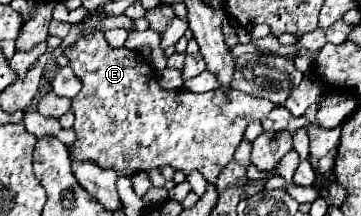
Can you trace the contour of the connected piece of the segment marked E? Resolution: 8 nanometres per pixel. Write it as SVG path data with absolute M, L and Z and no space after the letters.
M89 33L89 35L83 35L77 43L73 43L73 45L65 51L65 55L69 57L71 69L75 71L75 75L77 75L77 77L81 79L81 83L83 83L83 89L73 97L73 109L71 109L71 111L73 111L73 115L75 115L75 125L73 125L73 129L75 129L75 133L77 133L77 141L71 145L69 151L71 151L73 159L91 159L91 161L95 161L99 167L103 167L103 169L113 169L113 171L117 171L117 173L133 175L133 173L137 173L137 171L151 171L151 169L159 169L161 165L171 165L171 167L175 167L175 169L183 169L185 173L189 173L191 169L197 169L207 181L215 183L215 181L217 181L217 175L219 175L219 171L225 167L225 163L231 163L231 161L233 161L233 153L235 153L237 145L239 145L241 139L243 139L245 127L247 127L251 121L255 121L255 119L263 119L263 117L275 107L269 99L251 97L251 95L241 93L241 91L231 91L229 95L221 93L219 89L207 91L207 93L191 93L191 91L187 91L187 89L165 91L165 89L161 89L159 83L157 83L155 69L149 67L147 59L145 59L141 53L131 51L131 49L125 49L125 47L121 47L121 49L109 47L109 43L105 41L103 33Z

